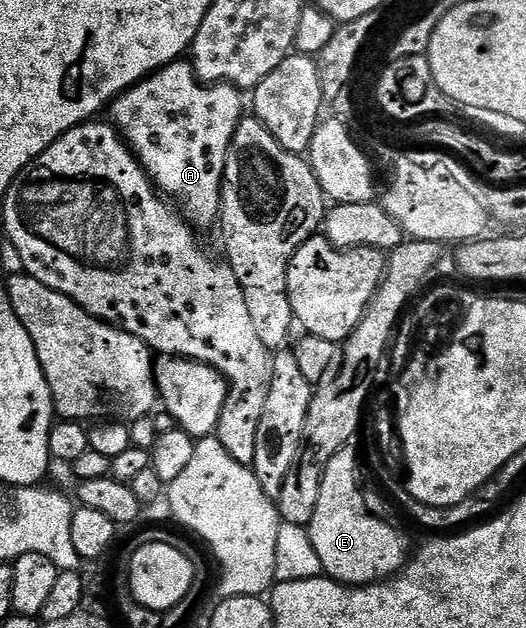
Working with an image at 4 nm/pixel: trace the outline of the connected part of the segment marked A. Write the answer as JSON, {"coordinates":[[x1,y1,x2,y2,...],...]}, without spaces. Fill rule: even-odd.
{"coordinates":[[178,61,148,75,143,82,118,95,111,104,112,122,129,144,129,150,137,156,138,163,157,189,176,204,180,214,194,228,202,229,212,223,214,226,221,214,221,182,225,180,231,137,235,137,235,129,243,118,241,98,243,95,238,88,229,83,206,85,193,72,192,62]]}

